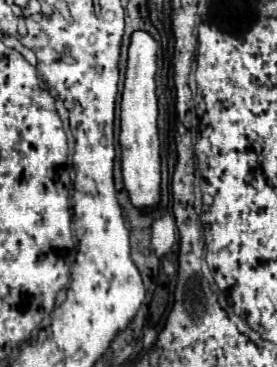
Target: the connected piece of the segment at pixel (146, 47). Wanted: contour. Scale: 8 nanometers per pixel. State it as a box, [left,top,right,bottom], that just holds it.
[120,31,160,207]

